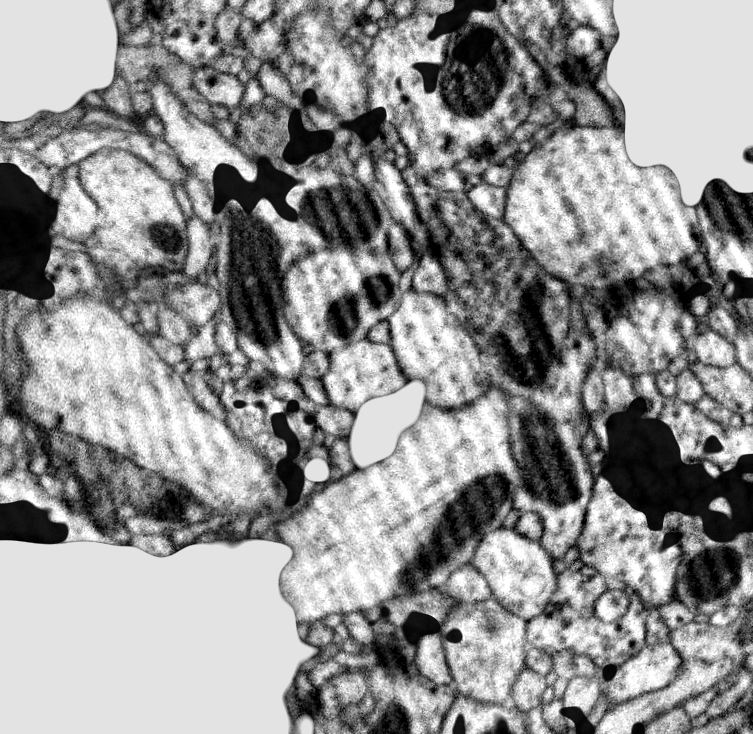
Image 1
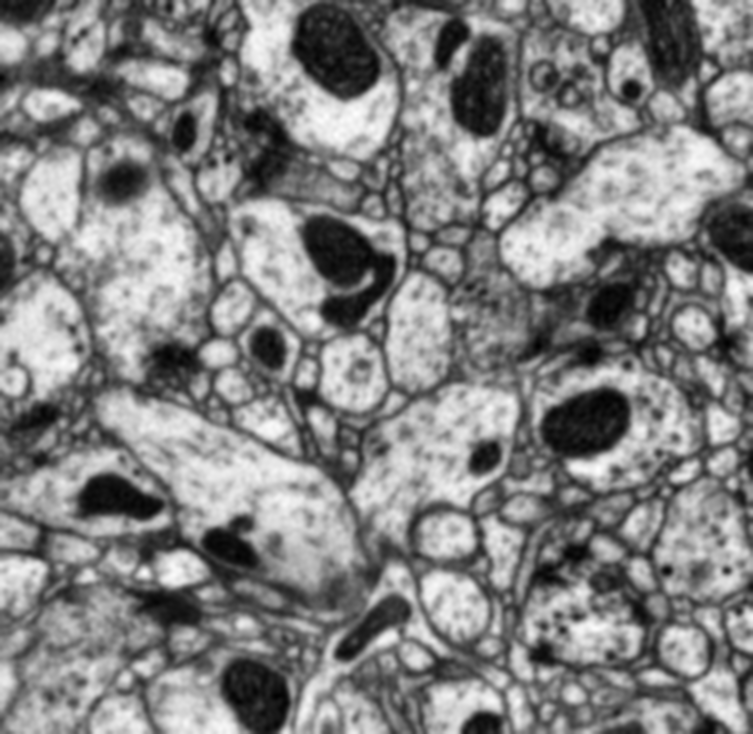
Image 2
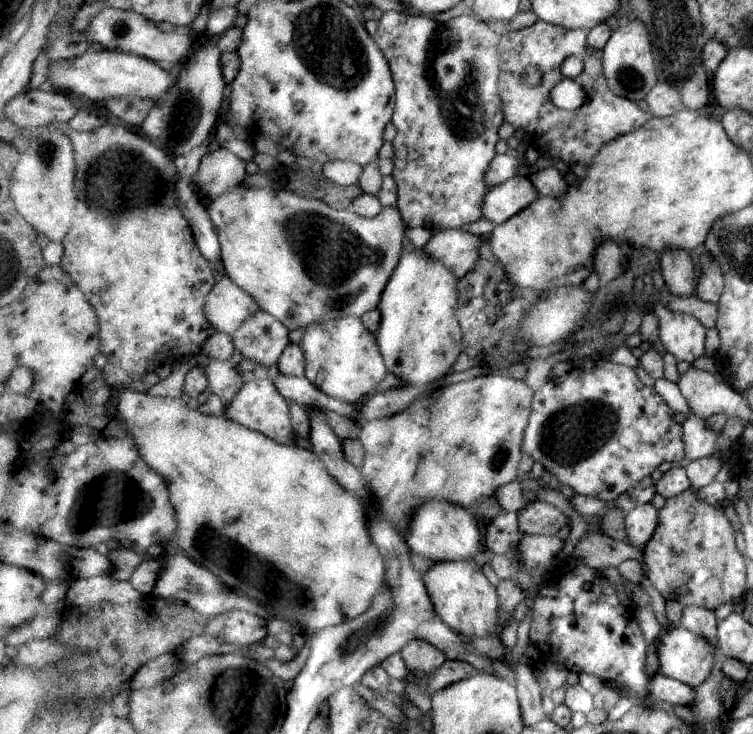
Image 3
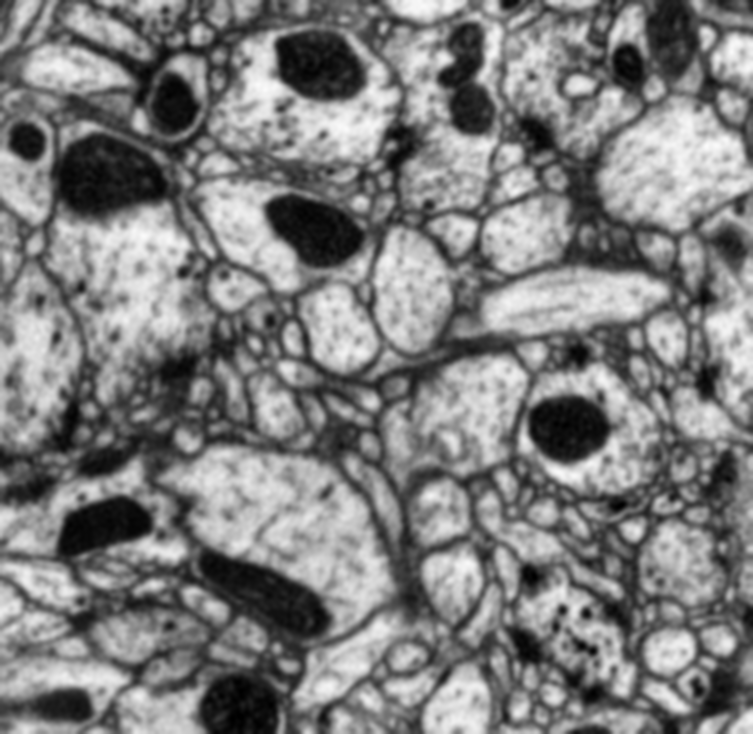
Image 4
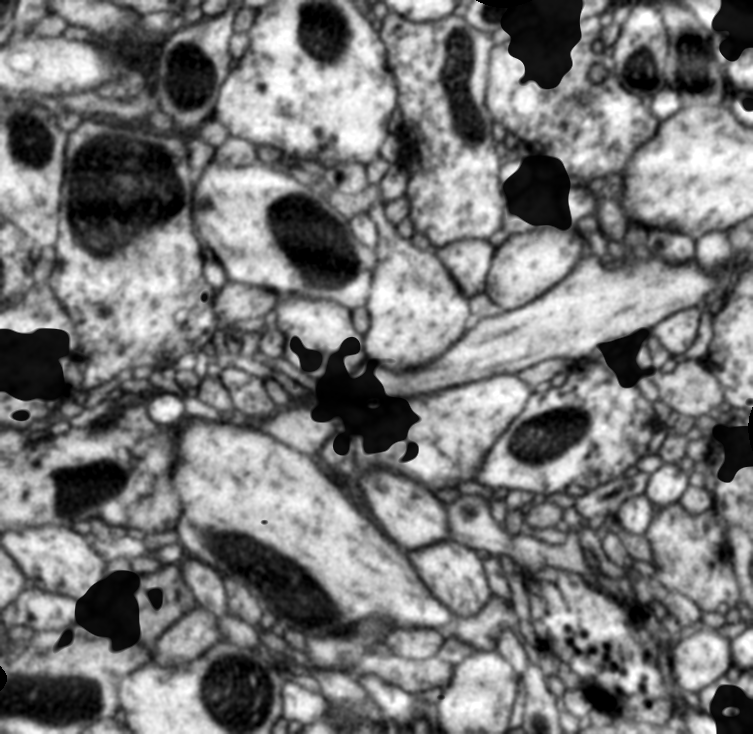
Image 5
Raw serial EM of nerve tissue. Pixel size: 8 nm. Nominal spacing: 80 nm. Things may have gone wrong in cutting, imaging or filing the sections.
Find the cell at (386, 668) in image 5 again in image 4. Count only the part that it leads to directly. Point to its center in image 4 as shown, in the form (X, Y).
(408, 691)

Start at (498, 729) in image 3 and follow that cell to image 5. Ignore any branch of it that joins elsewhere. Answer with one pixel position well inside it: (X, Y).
(475, 712)

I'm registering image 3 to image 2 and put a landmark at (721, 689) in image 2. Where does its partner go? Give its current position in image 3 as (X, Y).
(720, 699)

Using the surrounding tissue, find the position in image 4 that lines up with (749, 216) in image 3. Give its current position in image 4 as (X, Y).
(733, 205)

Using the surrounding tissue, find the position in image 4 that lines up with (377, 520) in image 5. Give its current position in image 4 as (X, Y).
(397, 522)

